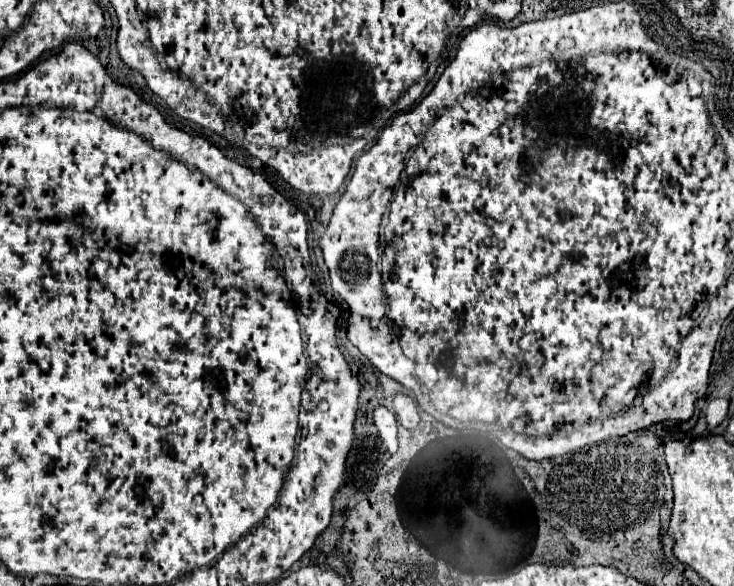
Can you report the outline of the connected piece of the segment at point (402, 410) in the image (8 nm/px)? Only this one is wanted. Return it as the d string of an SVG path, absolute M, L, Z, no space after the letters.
M396 393L392 397L392 409L400 421L402 427L406 429L414 429L420 421L420 415L418 415L418 405L412 397L404 395L404 393Z

